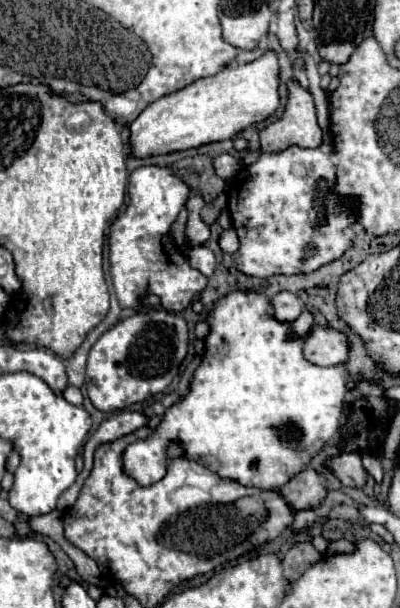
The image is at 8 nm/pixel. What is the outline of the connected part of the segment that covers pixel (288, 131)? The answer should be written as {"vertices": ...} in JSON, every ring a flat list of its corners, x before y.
{"vertices":[[287,81,287,91,289,95,283,115,275,123,259,131,261,149,265,153,287,149,287,145,299,147,321,145,321,129,317,125,313,97,297,81]]}

